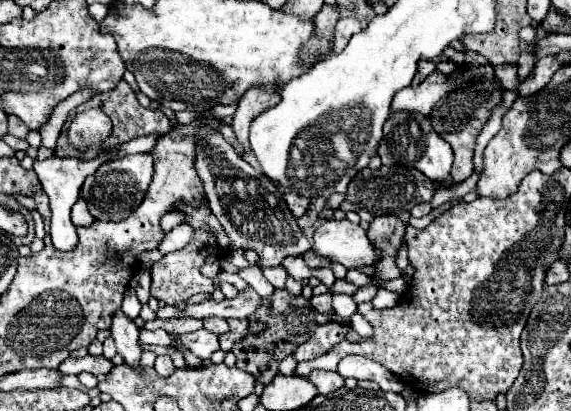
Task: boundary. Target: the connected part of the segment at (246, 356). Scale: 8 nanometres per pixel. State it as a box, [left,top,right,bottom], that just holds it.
[232,289,316,385]

